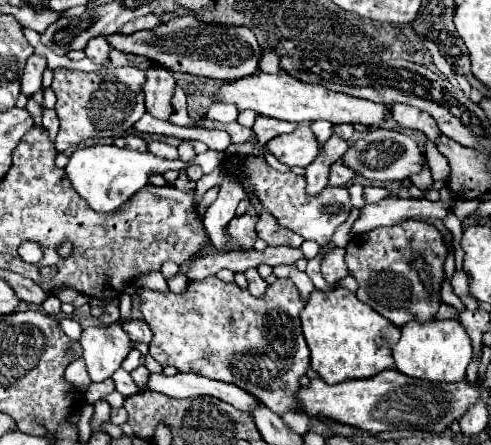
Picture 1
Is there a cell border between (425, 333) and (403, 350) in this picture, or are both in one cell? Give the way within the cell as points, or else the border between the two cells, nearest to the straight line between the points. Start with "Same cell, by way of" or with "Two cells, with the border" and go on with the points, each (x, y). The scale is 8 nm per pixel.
Same cell, by way of (413, 338)

